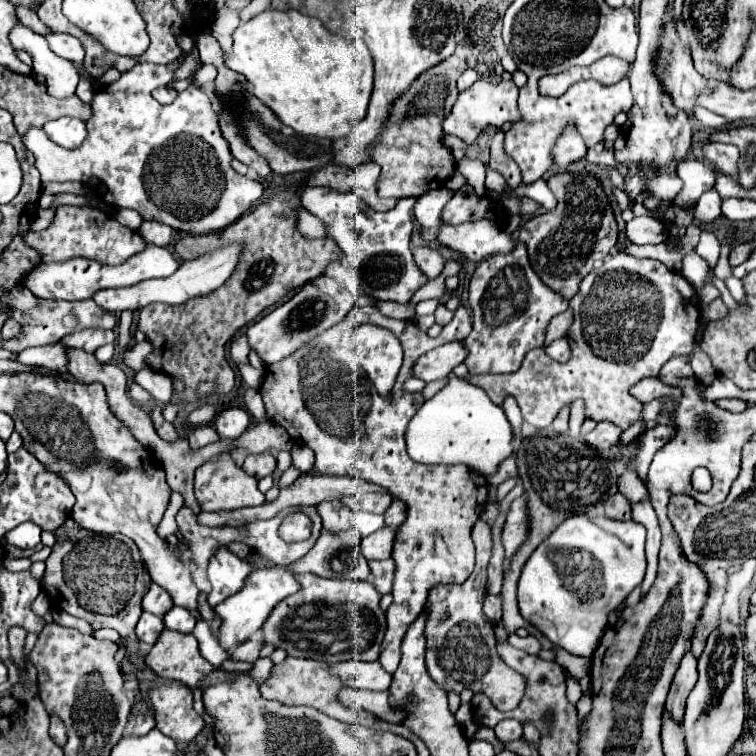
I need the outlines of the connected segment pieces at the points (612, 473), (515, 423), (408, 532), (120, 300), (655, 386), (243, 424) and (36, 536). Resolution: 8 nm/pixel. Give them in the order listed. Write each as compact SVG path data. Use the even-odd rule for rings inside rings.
M536 431L532 437L524 437L518 451L518 471L524 495L528 501L528 537L520 549L510 559L508 569L504 571L502 585L502 623L506 633L512 635L520 627L528 627L526 619L520 615L516 601L516 583L522 573L524 563L534 553L534 549L568 517L586 511L592 505L604 503L608 497L618 493L618 471L614 461L596 449L590 449L586 443L576 441L564 433L556 431Z
M509 395L505 398L502 403L502 409L504 409L504 413L506 413L506 417L508 417L508 421L510 421L510 425L512 425L512 429L514 429L514 433L516 435L520 435L520 427L522 427L522 415L520 415L520 408L518 403L513 396Z
M374 305L354 307L346 321L316 337L306 349L286 357L286 361L270 365L260 387L270 421L284 427L294 441L306 443L316 453L314 473L360 477L380 485L392 497L408 505L406 519L402 527L398 527L392 549L392 559L396 563L392 587L394 601L386 611L388 629L378 659L388 673L398 669L400 643L408 625L424 611L430 589L438 583L450 583L450 573L474 571L476 547L472 541L472 527L488 501L488 483L466 465L424 465L410 459L404 435L424 399L420 393L408 393L402 387L404 381L412 377L412 367L420 355L448 341L462 341L470 331L472 317L466 307L456 309L454 319L436 339L428 337L410 321L384 317ZM360 323L372 323L394 331L404 347L404 365L396 381L394 401L384 401L376 393L354 353L348 349L350 335ZM348 411L368 411L364 417L352 419L352 435L348 435Z
M238 241L236 243L228 243L224 247L218 247L210 253L204 253L196 259L190 259L190 261L184 261L182 267L178 269L178 273L166 277L166 279L148 279L148 281L142 281L138 285L132 285L132 287L118 287L118 289L102 289L98 293L94 293L94 301L98 307L102 307L104 311L108 313L120 313L124 309L142 309L154 301L160 301L160 303L168 303L168 305L182 305L186 303L188 299L192 297L198 297L198 295L208 295L212 293L214 289L218 289L220 285L224 285L230 275L234 273L234 269L238 267L240 263L240 255L242 255L242 249L244 245L240 245Z
M642 379L642 381L638 381L638 383L630 389L630 393L632 393L638 401L642 401L642 403L652 401L652 399L660 399L660 397L666 397L666 395L672 395L672 397L678 397L678 395L680 395L678 389L668 387L668 385L662 383L660 379Z
M238 407L224 409L214 421L220 439L236 439L248 429L248 425L250 425L250 415Z
M22 523L18 525L14 531L10 531L6 535L6 541L14 547L20 547L20 549L30 549L30 547L36 547L40 543L40 527L34 525L34 523Z

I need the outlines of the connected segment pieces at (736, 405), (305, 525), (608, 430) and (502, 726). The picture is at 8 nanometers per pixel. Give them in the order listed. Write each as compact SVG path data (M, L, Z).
M720 399L716 403L722 409L728 409L728 411L744 411L744 409L748 409L748 403L744 399Z
M294 513L284 519L278 534L287 543L302 541L310 535L310 519L304 513Z
M610 421L606 423L598 423L596 429L592 433L588 433L582 441L586 441L588 445L594 445L596 449L610 449L614 445L618 445L622 435L622 429L616 425L610 425Z
M502 719L494 727L494 731L496 731L496 737L500 741L514 741L514 739L518 739L522 735L522 723L516 721L516 719Z

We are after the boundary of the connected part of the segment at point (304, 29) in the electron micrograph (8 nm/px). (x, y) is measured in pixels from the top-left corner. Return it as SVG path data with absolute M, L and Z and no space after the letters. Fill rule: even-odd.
M268 9L234 31L232 51L224 57L224 65L246 77L250 91L270 107L284 125L290 125L300 135L314 135L326 139L344 137L350 125L366 115L372 93L374 61L362 41L350 41L344 35L330 33L316 17L304 15L296 9L274 11Z

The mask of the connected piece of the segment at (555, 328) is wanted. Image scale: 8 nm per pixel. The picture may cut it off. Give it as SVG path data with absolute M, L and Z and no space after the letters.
M560 313L558 317L554 317L554 321L550 321L550 327L546 331L546 341L544 341L544 347L548 347L552 341L556 339L562 339L568 335L568 329L572 325L572 313L566 315L566 313Z

